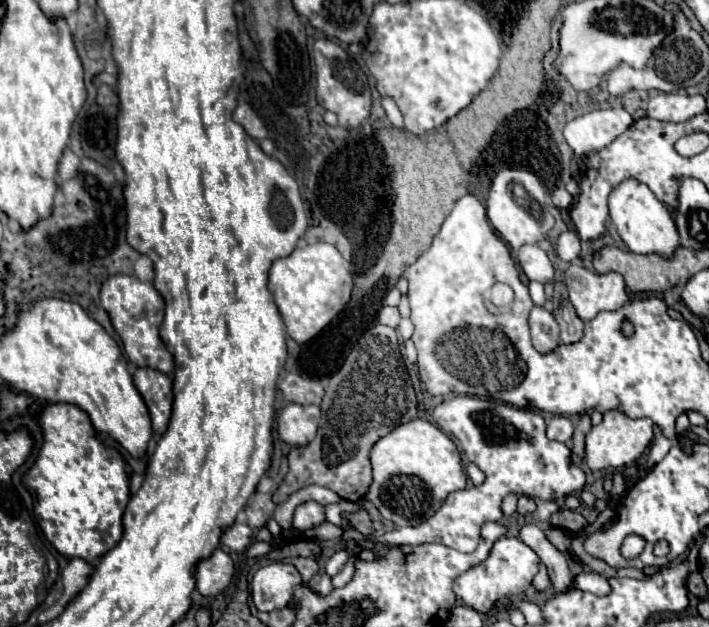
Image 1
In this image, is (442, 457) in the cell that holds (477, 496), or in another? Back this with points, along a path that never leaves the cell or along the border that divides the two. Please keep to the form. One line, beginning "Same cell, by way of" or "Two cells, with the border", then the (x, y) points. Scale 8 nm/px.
Two cells, with the border (399, 528), (421, 525), (440, 510), (440, 507), (444, 504), (450, 493), (464, 490), (470, 485)

